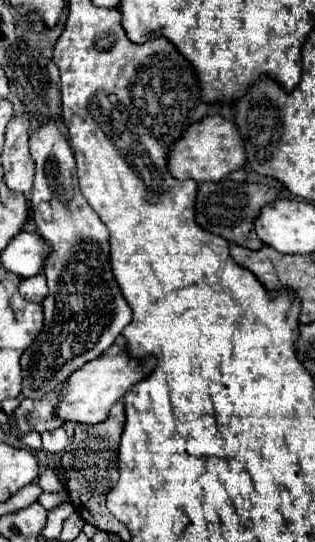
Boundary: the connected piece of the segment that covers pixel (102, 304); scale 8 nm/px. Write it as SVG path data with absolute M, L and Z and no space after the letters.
M55 120L43 122L35 134L31 134L31 156L35 160L35 182L31 194L33 212L45 210L47 216L33 216L39 234L49 242L53 248L49 260L45 262L43 274L47 276L49 296L43 300L45 308L45 328L37 336L37 340L25 350L21 356L23 366L23 396L41 398L59 384L63 384L71 372L81 368L83 364L91 362L93 358L101 356L115 338L123 332L123 328L131 322L131 308L123 298L119 284L115 282L111 262L109 262L109 234L105 224L99 220L95 210L83 198L79 184L77 184L77 168L75 158L69 142L57 130Z

